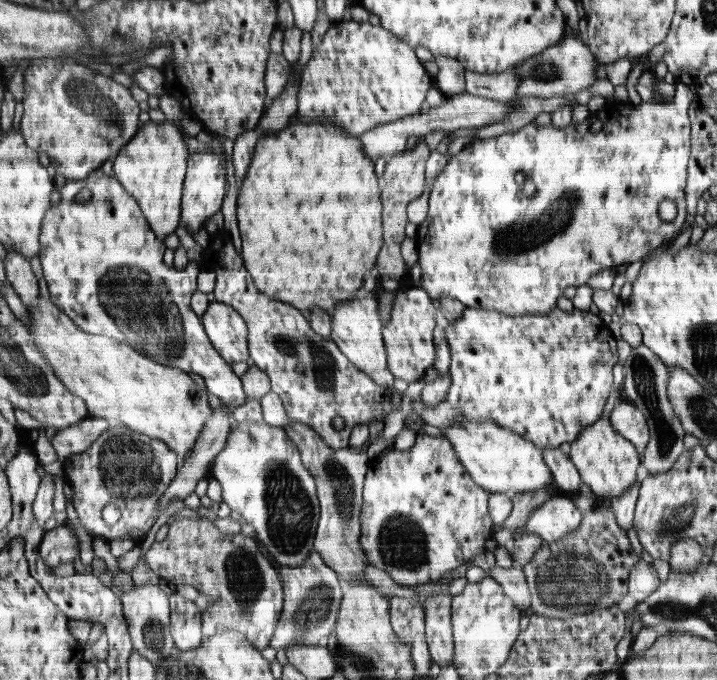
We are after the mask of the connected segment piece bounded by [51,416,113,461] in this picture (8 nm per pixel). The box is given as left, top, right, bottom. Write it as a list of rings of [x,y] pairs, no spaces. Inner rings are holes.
[[[92,416],[90,420],[82,420],[80,423],[57,430],[51,436],[51,444],[59,460],[64,461],[68,456],[86,451],[112,425],[113,423],[108,420]]]

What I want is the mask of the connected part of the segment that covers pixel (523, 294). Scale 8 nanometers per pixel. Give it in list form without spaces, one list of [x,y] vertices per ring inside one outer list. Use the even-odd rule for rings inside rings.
[[[678,83],[676,95],[666,102],[640,103],[638,106],[616,102],[606,102],[604,107],[596,114],[590,116],[582,123],[573,121],[568,127],[556,129],[550,125],[535,126],[533,123],[524,126],[514,133],[504,134],[494,138],[471,139],[458,154],[451,156],[450,162],[444,170],[434,177],[433,186],[429,194],[428,212],[424,222],[417,226],[415,236],[418,243],[418,262],[421,267],[422,288],[438,306],[440,295],[452,295],[453,299],[460,301],[465,307],[495,310],[512,316],[542,315],[556,307],[560,294],[568,286],[585,285],[590,278],[608,268],[621,264],[632,264],[647,257],[660,246],[672,242],[680,228],[686,222],[686,198],[684,188],[688,182],[688,160],[690,160],[691,123],[689,118],[690,104],[696,95],[696,87]],[[518,171],[528,172],[532,176],[538,192],[534,199],[519,196],[519,187],[515,175]],[[662,200],[672,200],[676,203],[676,218],[672,222],[664,222],[658,218],[658,206]]]

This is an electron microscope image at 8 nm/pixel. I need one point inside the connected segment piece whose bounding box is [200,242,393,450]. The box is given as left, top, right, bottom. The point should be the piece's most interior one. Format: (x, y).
(316, 381)

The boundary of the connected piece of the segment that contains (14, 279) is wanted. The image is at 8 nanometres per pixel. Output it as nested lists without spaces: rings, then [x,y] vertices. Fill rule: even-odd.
[[[6,250],[4,268],[7,280],[11,282],[23,304],[26,306],[38,304],[40,284],[36,280],[36,276],[34,276],[30,264],[26,262],[26,258],[22,254],[18,254],[18,252]]]

